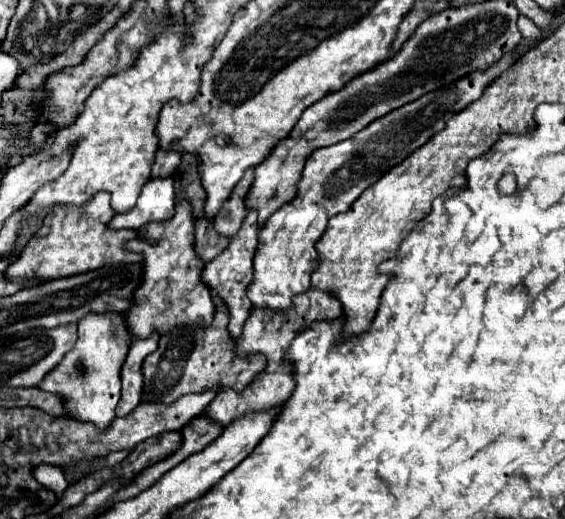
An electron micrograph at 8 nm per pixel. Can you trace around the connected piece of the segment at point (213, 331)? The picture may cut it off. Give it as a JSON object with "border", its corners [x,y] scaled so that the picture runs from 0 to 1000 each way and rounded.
{"border":[[[393,584],[382,592],[379,618],[368,630],[350,618],[290,642],[280,672],[255,692],[255,753],[280,776],[308,776],[319,761],[365,753],[379,742],[411,746],[418,753],[442,742],[471,707],[471,688],[464,680],[425,684],[418,676],[418,653],[404,642],[404,611],[404,592]]]}

